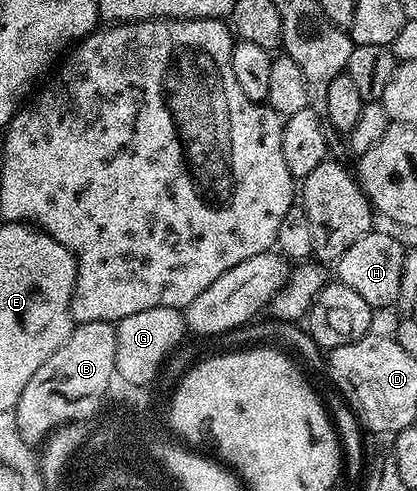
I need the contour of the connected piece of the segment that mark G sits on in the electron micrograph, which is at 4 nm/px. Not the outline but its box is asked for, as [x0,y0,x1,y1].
[115,307,186,386]

